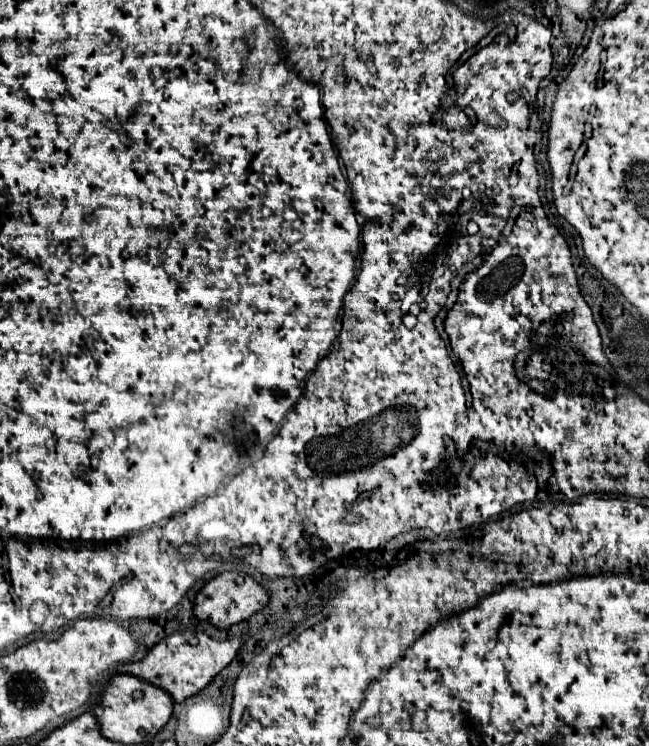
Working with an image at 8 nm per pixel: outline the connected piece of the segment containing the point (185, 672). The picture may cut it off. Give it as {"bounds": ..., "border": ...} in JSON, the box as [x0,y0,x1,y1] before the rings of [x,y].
{"bounds":[117,632,243,702],"border":[[[177,632],[167,638],[163,638],[159,644],[155,644],[147,656],[139,662],[125,664],[117,668],[121,674],[133,674],[139,678],[149,680],[151,684],[159,684],[165,692],[171,694],[173,702],[183,702],[189,696],[195,696],[199,690],[203,690],[225,666],[231,664],[231,660],[237,656],[239,646],[243,644],[243,638],[227,638],[227,640],[215,640],[207,636],[205,632]]]}

